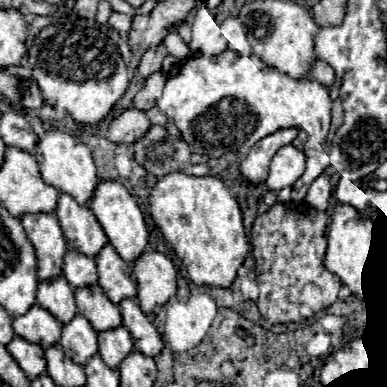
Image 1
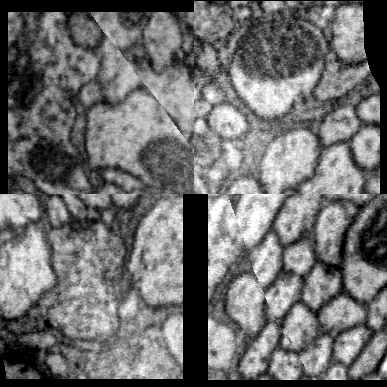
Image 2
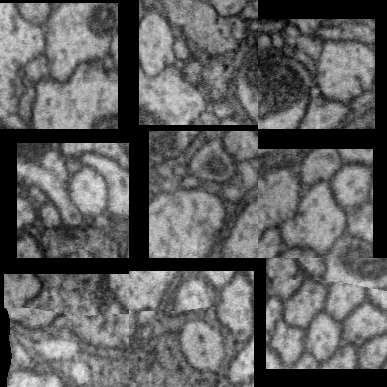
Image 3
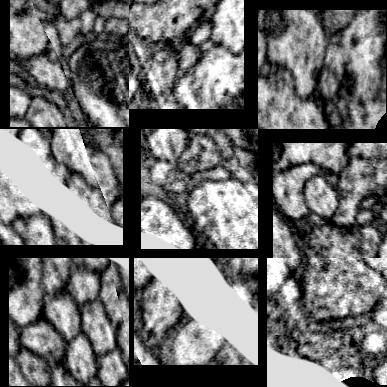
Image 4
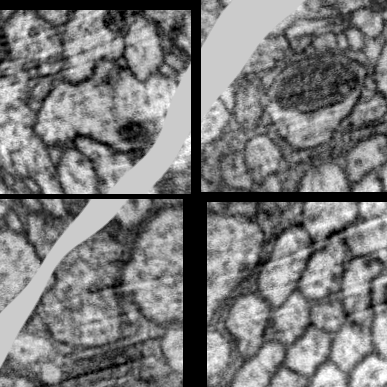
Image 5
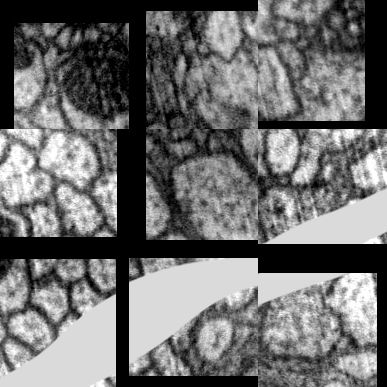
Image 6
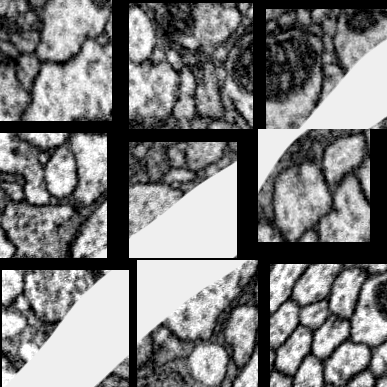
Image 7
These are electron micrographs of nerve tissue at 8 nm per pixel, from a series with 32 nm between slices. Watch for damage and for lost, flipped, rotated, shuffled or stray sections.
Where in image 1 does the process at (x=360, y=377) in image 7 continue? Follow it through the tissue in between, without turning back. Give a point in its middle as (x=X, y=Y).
(x=30, y=356)

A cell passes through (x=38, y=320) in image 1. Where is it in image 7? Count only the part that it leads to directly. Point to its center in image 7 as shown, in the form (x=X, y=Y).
(x=347, y=358)

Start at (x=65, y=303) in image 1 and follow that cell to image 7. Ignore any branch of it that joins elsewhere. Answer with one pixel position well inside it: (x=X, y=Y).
(x=332, y=334)

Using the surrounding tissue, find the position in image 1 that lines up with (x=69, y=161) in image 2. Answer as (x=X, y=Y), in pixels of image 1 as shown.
(x=345, y=142)

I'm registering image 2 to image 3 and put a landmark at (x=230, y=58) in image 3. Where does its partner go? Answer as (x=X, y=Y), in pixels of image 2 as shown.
(x=223, y=46)

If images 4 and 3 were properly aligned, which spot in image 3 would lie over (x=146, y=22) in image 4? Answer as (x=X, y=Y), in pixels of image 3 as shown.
(x=230, y=35)

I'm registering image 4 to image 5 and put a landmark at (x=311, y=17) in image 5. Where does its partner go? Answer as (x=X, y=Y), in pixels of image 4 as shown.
(x=128, y=3)

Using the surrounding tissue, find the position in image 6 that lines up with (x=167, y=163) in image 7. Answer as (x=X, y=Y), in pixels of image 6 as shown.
(x=190, y=131)

